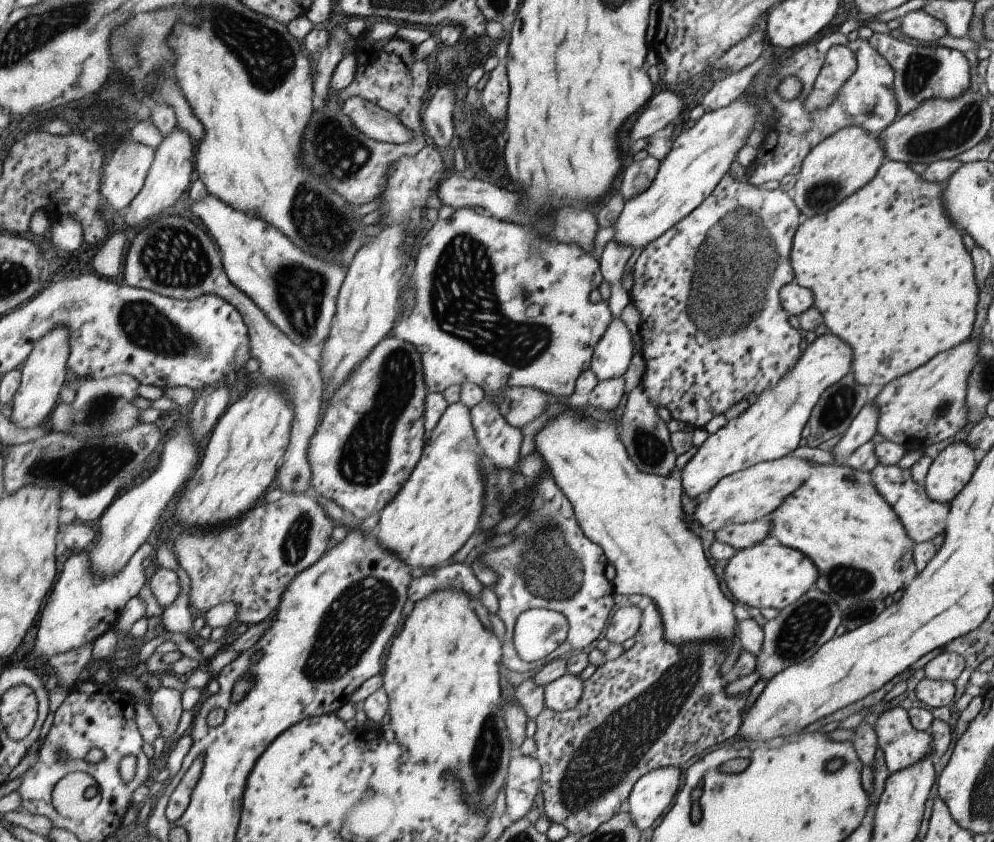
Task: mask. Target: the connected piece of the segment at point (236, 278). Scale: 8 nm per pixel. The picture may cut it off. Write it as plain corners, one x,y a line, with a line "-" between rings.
208,194
191,205
223,252
223,264
235,285
245,291
295,344
315,348
325,344
338,312
338,298
346,279
342,265
315,257
263,219
241,212

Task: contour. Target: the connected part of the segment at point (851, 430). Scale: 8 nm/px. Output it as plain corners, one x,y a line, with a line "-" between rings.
872,395
857,412
849,428
842,434
831,451
834,454
834,464
844,464
844,458
848,457
858,446
877,437
878,408
871,400
873,400

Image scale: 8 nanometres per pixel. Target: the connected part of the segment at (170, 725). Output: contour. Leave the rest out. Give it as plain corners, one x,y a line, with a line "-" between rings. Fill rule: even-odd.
162,687
151,694
151,710
162,728
162,737
171,738
183,716
183,693
179,690

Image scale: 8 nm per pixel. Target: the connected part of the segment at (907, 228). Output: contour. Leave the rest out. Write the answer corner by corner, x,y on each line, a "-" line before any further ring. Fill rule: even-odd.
884,160
877,169
875,176
864,184
858,191
845,197
837,206
823,214
802,218
795,229
790,248
790,265
793,269
794,280
799,286
807,287
813,295
813,304
822,316
826,327
825,332
838,336
852,348
851,374
858,385
876,390
901,375
906,375
914,368
925,364
938,352
953,348
956,344
969,339
971,327
976,313
978,292
974,277
974,264
970,253
961,241
961,232
954,222
946,215
942,201
943,183
923,180
908,164

